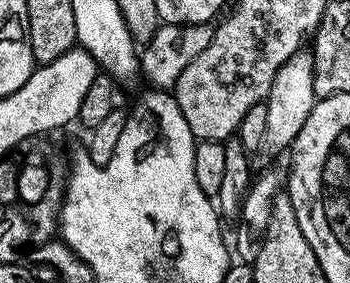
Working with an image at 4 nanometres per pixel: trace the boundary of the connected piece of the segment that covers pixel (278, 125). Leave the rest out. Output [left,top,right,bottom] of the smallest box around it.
[250,49,316,172]

